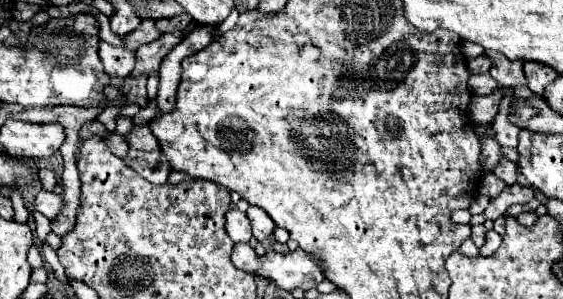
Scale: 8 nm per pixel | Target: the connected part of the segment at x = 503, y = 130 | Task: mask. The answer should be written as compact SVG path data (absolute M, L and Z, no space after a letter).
M509 87L503 89L503 99L501 99L501 107L499 107L499 123L497 123L497 115L491 121L491 129L495 133L495 139L499 141L499 145L507 145L507 147L517 147L517 135L519 135L519 127L515 127L509 121L509 107L511 107L511 91Z

